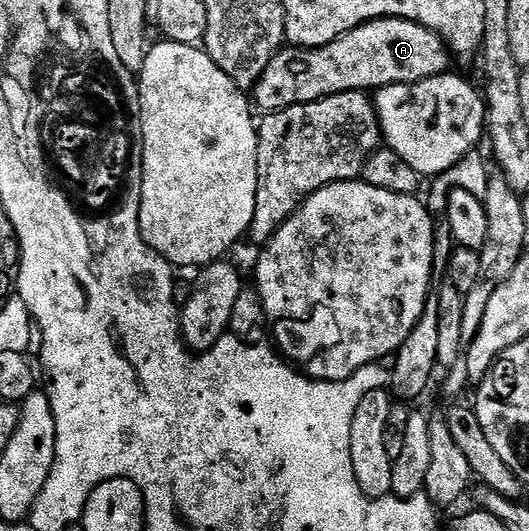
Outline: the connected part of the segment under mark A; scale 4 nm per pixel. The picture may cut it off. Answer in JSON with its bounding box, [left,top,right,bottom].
[254,19,450,113]

